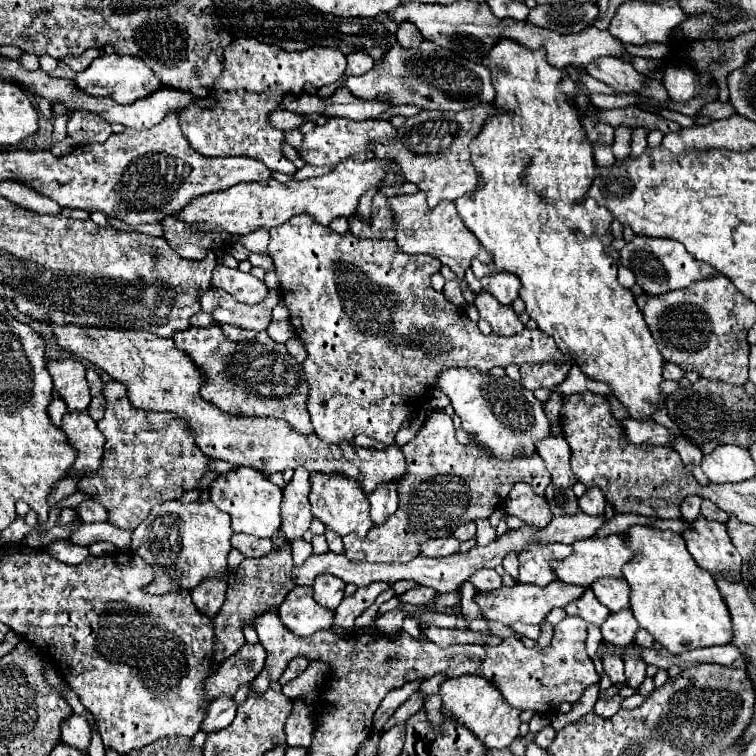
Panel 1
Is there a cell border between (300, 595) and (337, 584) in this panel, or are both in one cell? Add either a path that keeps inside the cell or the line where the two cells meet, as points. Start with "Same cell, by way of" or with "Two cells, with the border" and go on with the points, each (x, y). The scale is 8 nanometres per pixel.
Two cells, with the border (312, 586), (314, 590), (313, 598), (317, 601), (317, 604), (320, 604), (323, 608), (328, 608), (335, 611)

